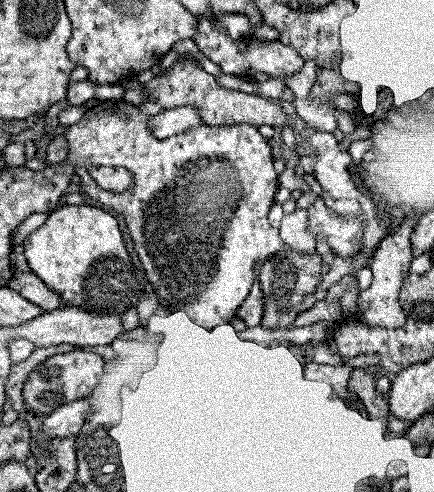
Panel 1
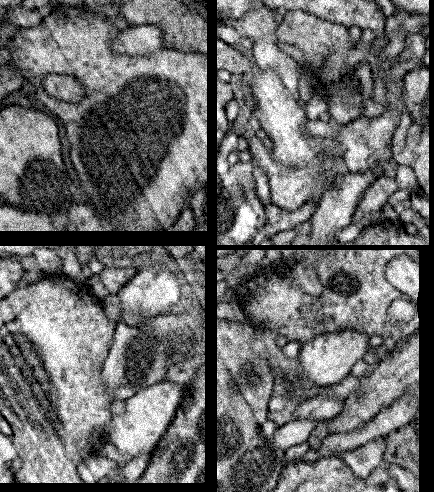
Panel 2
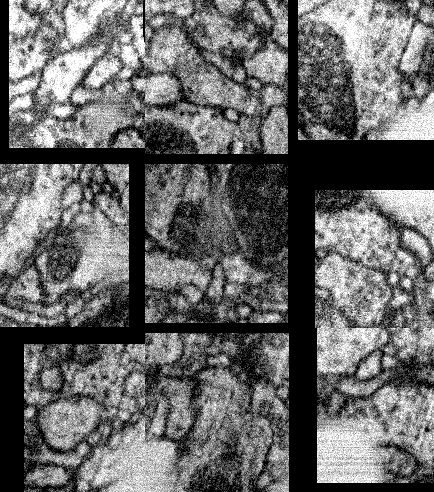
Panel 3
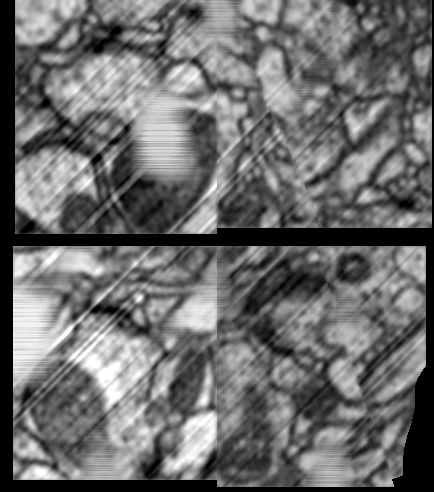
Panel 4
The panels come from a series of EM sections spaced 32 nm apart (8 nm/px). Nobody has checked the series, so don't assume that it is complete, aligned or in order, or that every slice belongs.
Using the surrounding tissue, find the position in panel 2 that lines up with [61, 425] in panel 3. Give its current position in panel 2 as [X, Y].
[325, 358]

